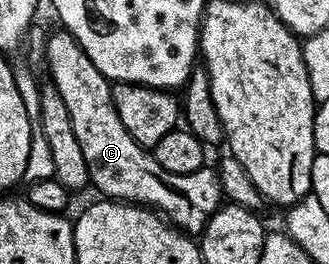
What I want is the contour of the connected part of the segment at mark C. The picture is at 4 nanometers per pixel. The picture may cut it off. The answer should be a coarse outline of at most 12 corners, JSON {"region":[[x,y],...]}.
{"region":[[71,33],[49,80],[103,198],[187,235],[223,204],[213,168],[172,175],[120,123],[112,85]]}

